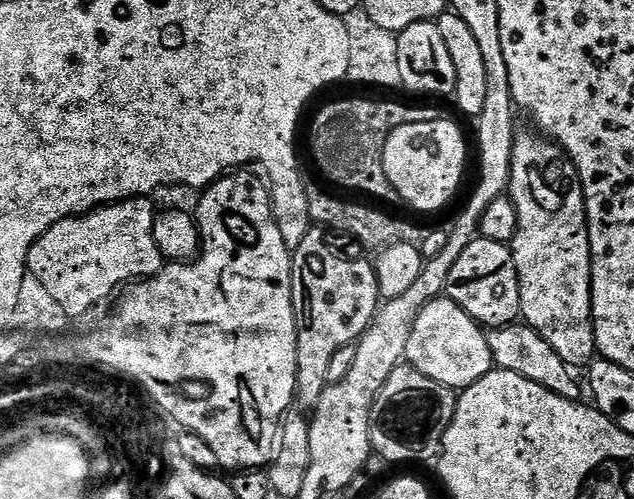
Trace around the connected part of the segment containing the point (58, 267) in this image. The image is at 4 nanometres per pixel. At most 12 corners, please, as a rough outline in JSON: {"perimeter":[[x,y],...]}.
{"perimeter":[[149,198],[59,221],[28,275],[87,315],[153,262]]}

